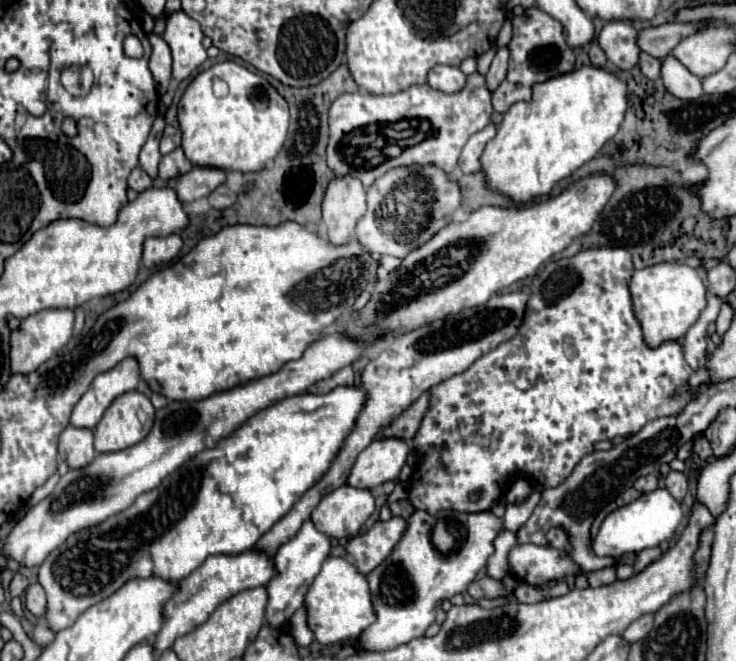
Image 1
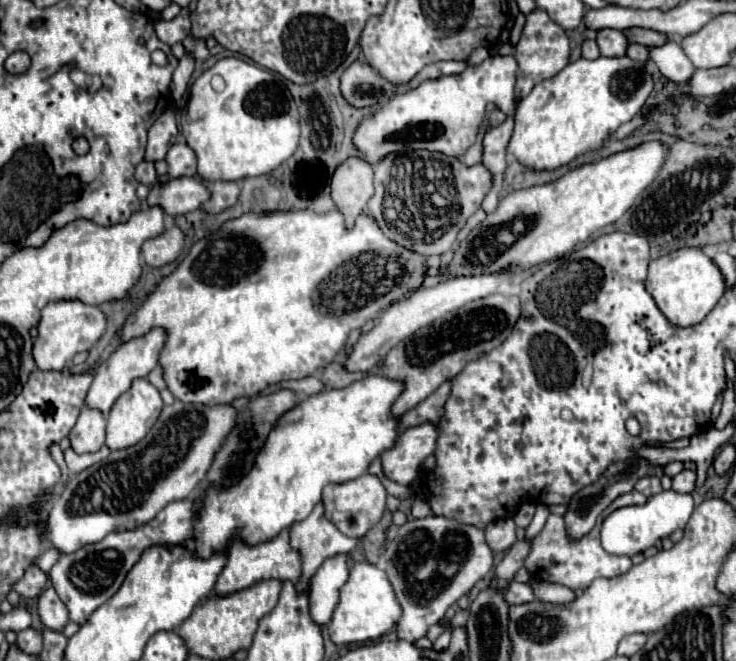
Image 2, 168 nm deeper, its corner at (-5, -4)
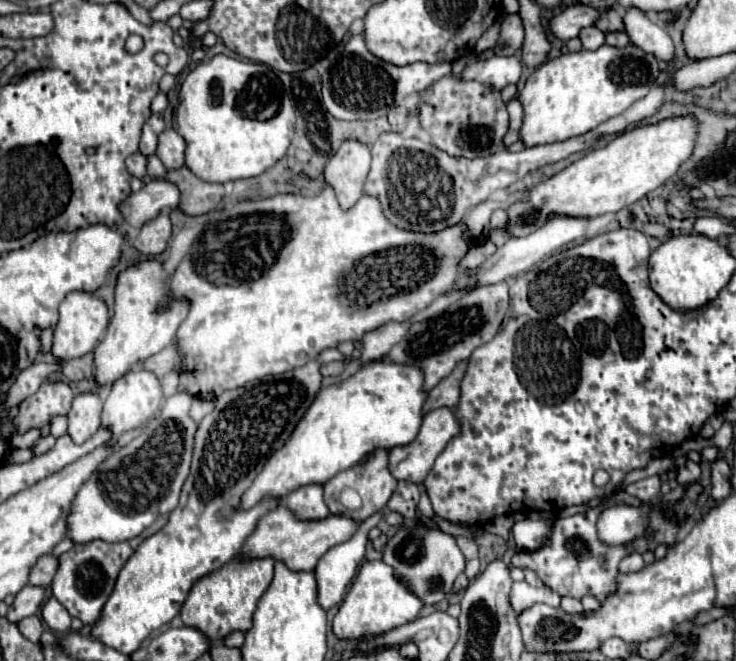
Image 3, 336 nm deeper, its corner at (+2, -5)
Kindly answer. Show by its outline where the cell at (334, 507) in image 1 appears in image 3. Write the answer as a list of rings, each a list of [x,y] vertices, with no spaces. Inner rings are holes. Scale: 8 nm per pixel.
[[[377,449],[377,453],[369,453],[369,457],[365,457],[365,461],[361,461],[361,465],[355,465],[353,469],[347,469],[347,471],[341,471],[329,483],[325,483],[325,503],[331,513],[339,513],[339,493],[343,489],[353,489],[361,497],[361,507],[359,509],[345,509],[343,513],[361,523],[367,517],[371,517],[373,513],[385,509],[395,487],[397,487],[397,479],[389,473],[389,453],[385,453],[385,449]]]

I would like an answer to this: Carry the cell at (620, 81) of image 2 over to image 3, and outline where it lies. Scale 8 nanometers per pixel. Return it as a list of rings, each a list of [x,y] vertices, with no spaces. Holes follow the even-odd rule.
[[[633,43],[623,49],[611,45],[601,45],[595,51],[581,49],[545,61],[531,73],[519,93],[525,109],[521,139],[527,147],[533,147],[595,129],[599,123],[623,113],[655,87],[661,73],[659,63],[661,61],[653,57],[653,53],[645,53]]]

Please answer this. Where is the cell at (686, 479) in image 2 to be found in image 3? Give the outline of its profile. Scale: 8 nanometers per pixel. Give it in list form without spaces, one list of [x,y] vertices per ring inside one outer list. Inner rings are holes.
[[[687,463],[687,465],[681,467],[679,473],[677,473],[677,481],[679,481],[681,485],[695,483],[695,481],[699,481],[699,477],[701,477],[701,467],[699,467],[697,463]]]

